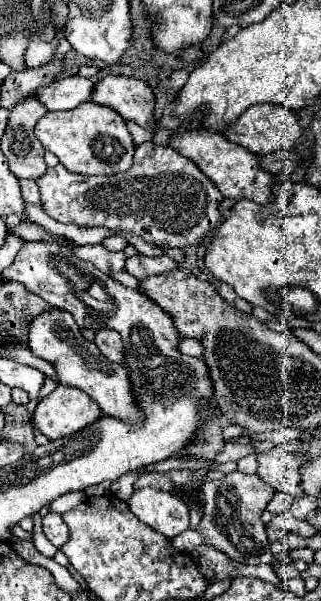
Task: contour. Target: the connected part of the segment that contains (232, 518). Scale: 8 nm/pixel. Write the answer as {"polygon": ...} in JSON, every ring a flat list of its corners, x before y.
{"polygon":[[239,471,225,475,221,481,209,481,201,487,205,513,201,523,195,529,187,529,183,535,173,539,173,547,177,551,193,551,199,545,211,545,217,551,225,553,229,559,247,563,247,565,273,565,275,557,271,553,271,543,267,541,265,525,261,521,261,513,271,501,275,489,261,481,259,475,243,475]]}

